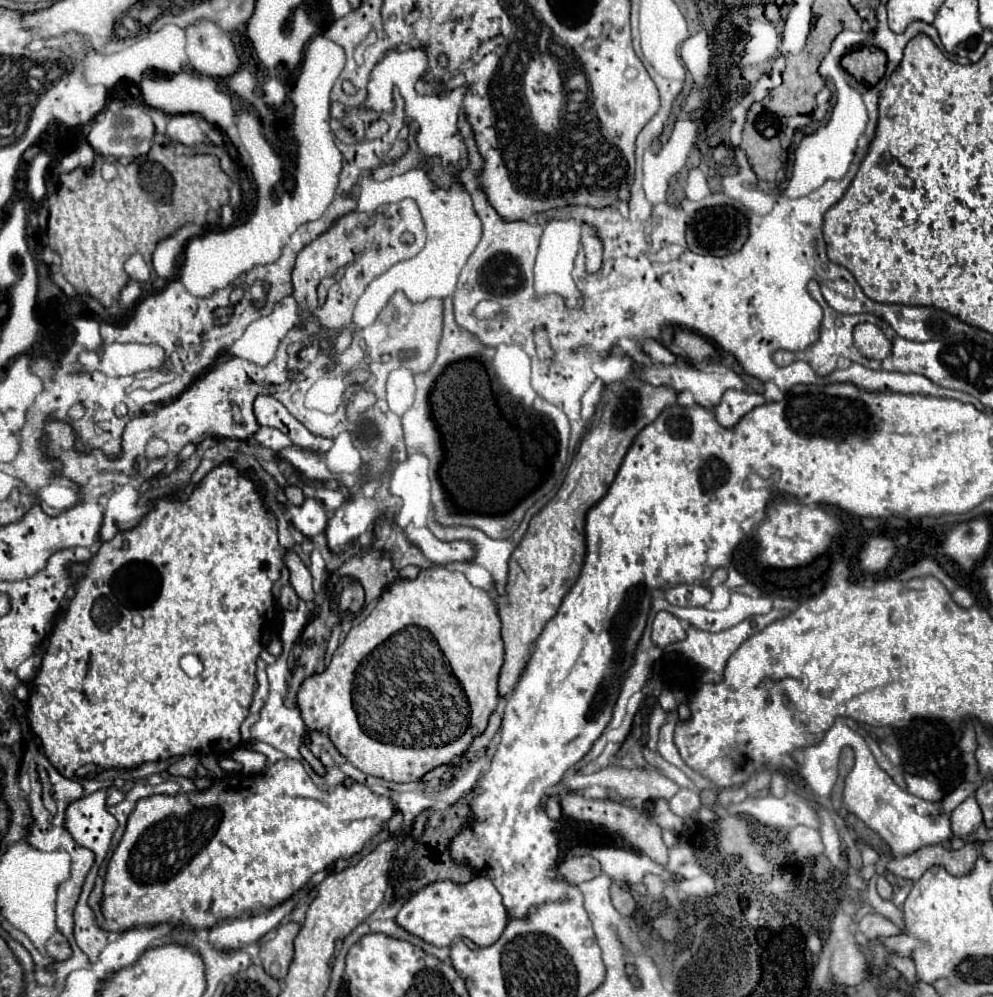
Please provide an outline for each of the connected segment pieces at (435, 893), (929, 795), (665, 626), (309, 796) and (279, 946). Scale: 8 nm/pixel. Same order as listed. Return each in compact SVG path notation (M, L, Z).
M484 875L474 877L466 885L456 885L454 881L436 881L426 885L420 893L412 895L396 915L396 923L402 929L434 947L448 947L458 937L468 937L478 947L488 947L502 935L506 921L508 915L502 905L502 897Z
M905 774L906 791L910 791L912 795L920 797L920 799L926 799L926 801L938 801L942 799L942 789L940 785L934 781L926 781L924 777L920 775Z
M666 611L656 613L654 625L652 625L652 641L654 641L654 645L664 649L666 645L682 641L684 637L686 637L684 625L674 615L670 615Z
M292 759L278 761L268 771L264 771L256 777L244 777L244 779L240 777L238 783L232 787L232 791L226 791L226 793L216 793L216 789L210 787L206 791L196 791L196 793L188 793L188 795L180 795L180 797L152 795L152 797L140 799L136 803L136 809L128 817L124 837L108 863L108 873L104 879L104 899L102 899L102 913L104 913L106 921L102 927L106 931L128 931L132 927L144 927L144 925L154 925L154 923L172 923L172 925L182 923L182 925L188 925L194 929L206 929L206 927L212 929L212 925L216 925L216 921L224 921L224 917L240 917L242 913L256 915L262 909L272 909L272 907L284 903L286 899L290 899L298 889L302 889L314 873L330 867L336 859L350 859L356 853L360 853L364 849L364 845L382 831L382 825L386 821L390 821L392 815L396 815L396 811L398 811L396 803L390 797L378 795L360 783L354 783L350 787L338 785L330 791L320 789L312 783L308 773L304 771L304 765L300 761L292 761Z
M284 923L276 927L276 937L266 941L260 949L262 967L276 981L282 981L288 975L288 967L294 959L294 937L298 935L298 931L298 923Z

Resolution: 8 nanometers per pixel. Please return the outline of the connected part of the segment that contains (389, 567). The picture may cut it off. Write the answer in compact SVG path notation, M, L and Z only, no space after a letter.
M368 547L366 555L362 559L358 559L358 557L348 559L338 569L338 573L332 575L332 581L340 579L340 577L356 577L364 587L366 603L370 603L372 599L380 597L384 587L398 577L398 569L390 559L382 557L382 551Z

